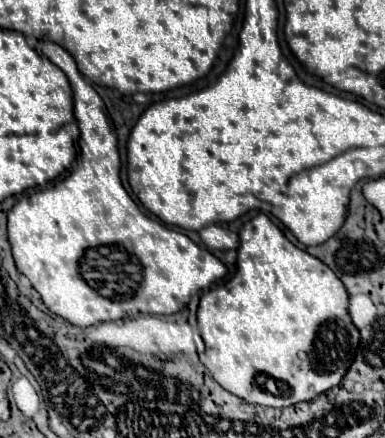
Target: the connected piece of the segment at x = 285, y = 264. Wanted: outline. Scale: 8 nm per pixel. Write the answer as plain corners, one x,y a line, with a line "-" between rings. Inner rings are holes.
257,214
253,220
245,222
241,232
239,232
239,250
237,250
237,272
231,280
227,280
223,286
217,286
209,292
205,292
201,296
198,310
197,310
197,328
203,342
205,344
205,351
200,355
201,362
209,368
209,372
213,374
213,378
225,388
229,390
231,394
243,398
245,402
249,404
259,404
259,406
275,406
275,408
281,408
281,406
291,406
291,404
297,404
297,402
303,402
303,400
311,400
315,398
317,394
337,386
341,382
341,378
345,376
351,360
353,360
353,350
357,348
357,342
359,342
359,332
357,328
351,324
349,320
349,314
347,314
347,302
349,302
349,294
345,290
345,286
341,284
341,280
317,258
313,258
311,254
307,254
305,250
299,250
297,246
293,246
285,234
265,216
265,214
-
267,378
273,378
277,382
277,386
281,388
279,394
273,394
265,388
265,382

